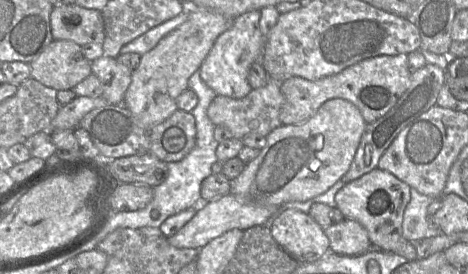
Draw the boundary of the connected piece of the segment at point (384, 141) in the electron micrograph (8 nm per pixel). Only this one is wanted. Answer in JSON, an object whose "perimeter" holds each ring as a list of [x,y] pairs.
{"perimeter":[[[427,63],[424,67],[412,72],[407,89],[392,108],[376,121],[366,123],[353,161],[341,180],[348,183],[377,168],[381,156],[397,135],[421,114],[437,104],[443,85],[445,85],[445,71],[437,65]]]}

